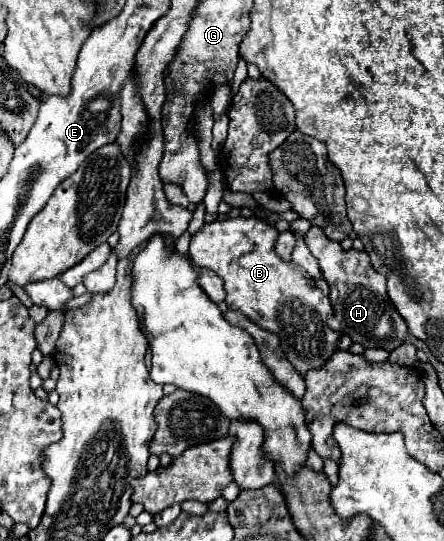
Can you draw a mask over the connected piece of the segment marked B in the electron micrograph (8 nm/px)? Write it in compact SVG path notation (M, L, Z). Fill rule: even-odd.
M257 216L251 218L229 218L225 222L211 222L205 224L193 238L191 238L191 248L189 256L197 266L211 268L225 284L225 304L229 310L239 310L243 312L249 320L253 320L257 326L263 330L275 332L281 336L281 348L285 352L285 358L295 366L295 370L305 376L309 370L319 370L323 364L331 358L331 354L337 350L341 332L335 332L327 326L327 318L331 316L331 304L329 298L317 288L315 278L307 276L303 270L295 268L291 262L283 262L275 254L275 240L279 232L275 226L267 224L265 220L259 220Z

